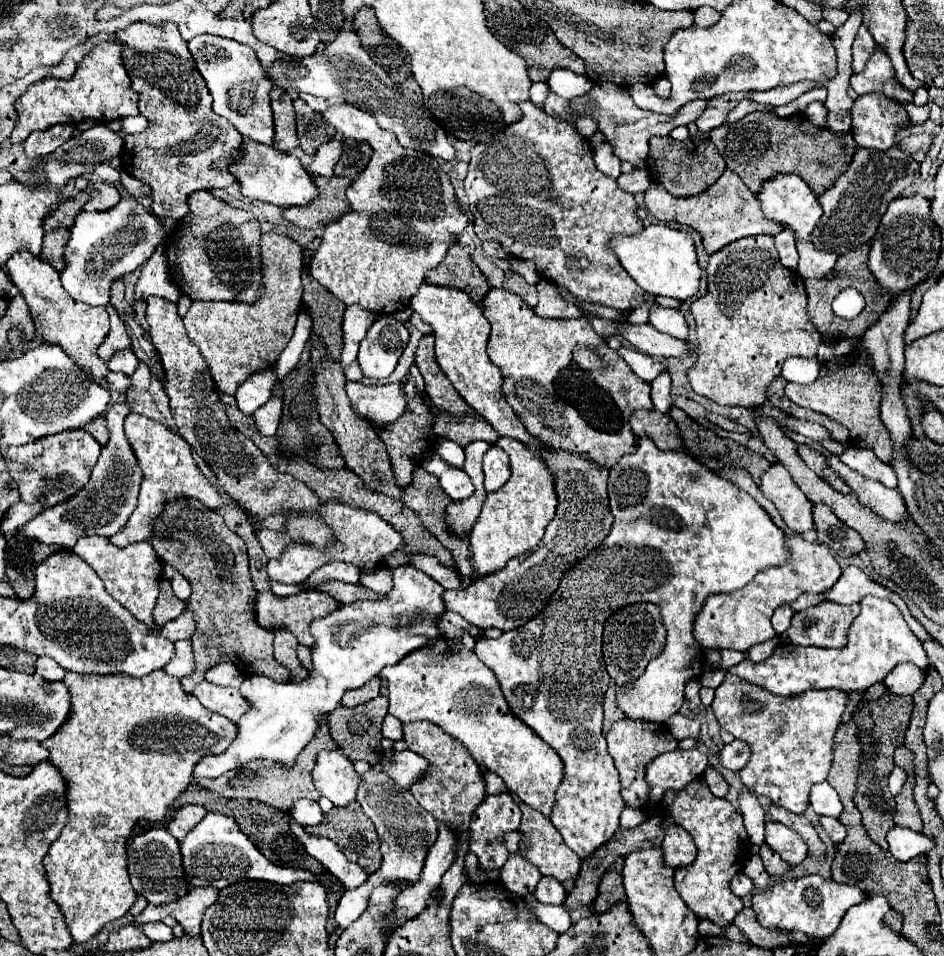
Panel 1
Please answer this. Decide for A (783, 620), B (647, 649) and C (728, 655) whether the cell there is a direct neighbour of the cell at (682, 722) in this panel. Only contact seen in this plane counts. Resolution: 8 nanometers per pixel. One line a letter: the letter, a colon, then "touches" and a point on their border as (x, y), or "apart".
A: apart
B: apart
C: apart

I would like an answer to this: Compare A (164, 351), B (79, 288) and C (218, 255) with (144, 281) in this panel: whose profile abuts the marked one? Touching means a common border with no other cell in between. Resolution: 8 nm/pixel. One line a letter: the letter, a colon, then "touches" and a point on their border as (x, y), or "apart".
A: touches (161, 297)
B: touches (152, 253)
C: touches (168, 269)

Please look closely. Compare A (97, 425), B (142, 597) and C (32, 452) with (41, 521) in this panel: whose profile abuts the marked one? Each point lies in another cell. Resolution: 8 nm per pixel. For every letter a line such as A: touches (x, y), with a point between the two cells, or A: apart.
A: touches (108, 431)
B: touches (89, 535)
C: touches (82, 487)

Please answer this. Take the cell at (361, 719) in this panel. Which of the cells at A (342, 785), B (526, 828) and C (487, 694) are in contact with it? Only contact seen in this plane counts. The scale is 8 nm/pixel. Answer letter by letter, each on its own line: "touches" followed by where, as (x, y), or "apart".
A: touches (344, 753)
B: apart
C: touches (388, 705)

